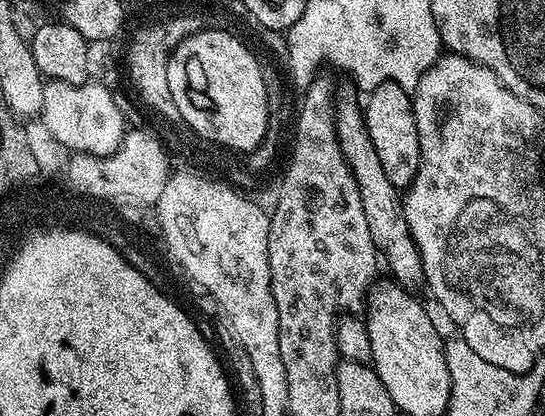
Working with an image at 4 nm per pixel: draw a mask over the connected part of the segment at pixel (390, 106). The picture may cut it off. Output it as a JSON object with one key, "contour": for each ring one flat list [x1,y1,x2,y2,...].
{"contour":[[384,82,368,91,366,98,369,99,363,102,365,127,371,136,371,144,375,144,383,172,387,172,387,180,391,180,391,184,407,188,415,180,421,163,421,145,410,91,399,88,399,84,394,82]]}

